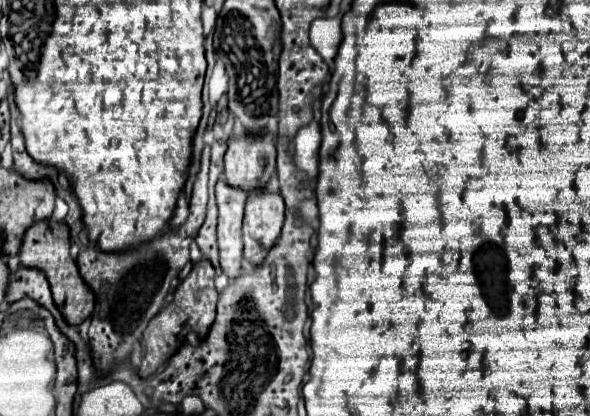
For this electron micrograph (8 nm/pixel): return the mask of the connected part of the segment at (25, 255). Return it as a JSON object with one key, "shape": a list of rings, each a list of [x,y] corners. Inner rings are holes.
{"shape":[[[37,221],[35,225],[31,225],[27,229],[27,233],[23,235],[23,243],[21,243],[21,251],[19,251],[19,263],[25,267],[37,267],[47,275],[47,279],[51,283],[53,299],[55,299],[57,307],[61,309],[63,317],[71,325],[79,325],[83,319],[87,319],[93,313],[95,293],[79,275],[77,263],[69,253],[69,227],[65,223]]]}

